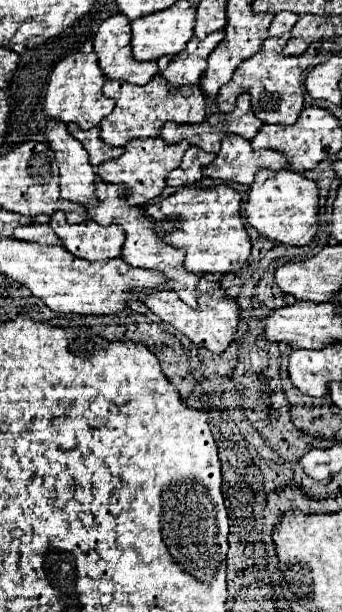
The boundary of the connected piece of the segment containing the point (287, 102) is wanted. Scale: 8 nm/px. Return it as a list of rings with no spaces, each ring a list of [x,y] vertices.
[[[288,34],[278,36],[278,38],[266,38],[262,48],[254,56],[246,58],[236,68],[232,80],[228,84],[224,84],[216,96],[216,104],[218,104],[220,112],[234,110],[234,102],[236,102],[238,94],[248,92],[252,96],[252,110],[264,124],[294,124],[298,120],[298,114],[304,108],[302,80],[304,80],[308,66],[312,64],[314,54],[318,52],[318,48],[316,48],[316,44],[312,44],[300,56],[282,56],[282,46],[286,46],[288,38],[290,38]]]

